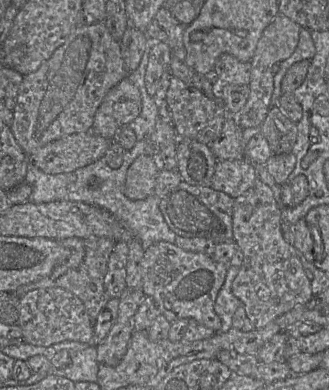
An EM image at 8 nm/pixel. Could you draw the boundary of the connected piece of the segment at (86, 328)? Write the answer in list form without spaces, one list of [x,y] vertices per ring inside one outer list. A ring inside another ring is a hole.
[[[61,287],[34,289],[20,297],[20,313],[18,325],[22,330],[22,340],[35,346],[48,347],[64,341],[93,343],[94,325],[84,303],[79,297]]]

